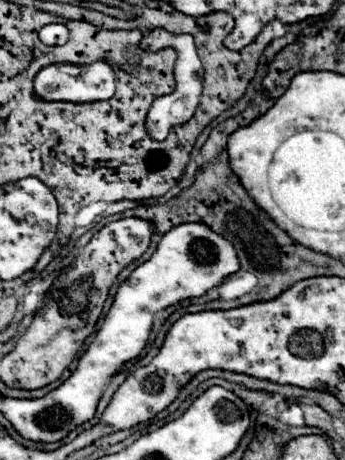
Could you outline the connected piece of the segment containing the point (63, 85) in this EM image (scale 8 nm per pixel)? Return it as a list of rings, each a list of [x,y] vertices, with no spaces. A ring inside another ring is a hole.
[[[96,61],[90,65],[76,65],[78,71],[68,69],[68,63],[54,63],[40,69],[34,77],[34,95],[44,101],[70,101],[70,103],[92,103],[104,101],[114,95],[114,71],[106,61]],[[56,85],[58,89],[48,93],[46,87]]]

